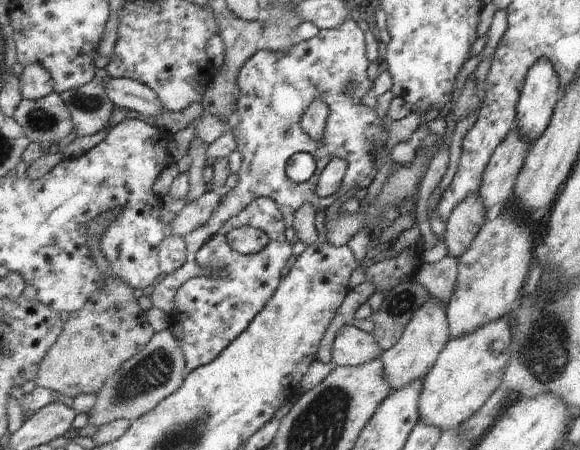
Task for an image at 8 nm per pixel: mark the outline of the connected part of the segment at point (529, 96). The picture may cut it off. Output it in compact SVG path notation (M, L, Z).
M539 58L536 60L536 64L532 64L532 68L526 73L518 100L514 104L514 130L518 132L518 136L526 144L530 145L534 140L538 140L542 136L542 132L548 128L554 104L560 98L561 93L559 92L558 80L556 80L552 64L545 58Z

